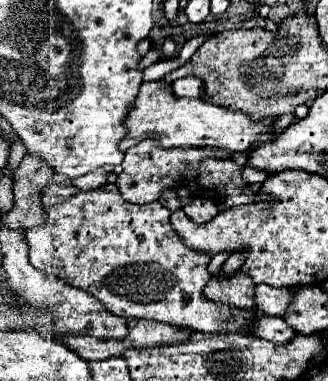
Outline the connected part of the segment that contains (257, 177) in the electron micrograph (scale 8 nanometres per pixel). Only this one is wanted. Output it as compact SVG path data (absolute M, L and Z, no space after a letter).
M243 167L241 177L243 177L247 183L263 183L263 181L269 177L269 173L261 173L259 169L253 169L253 167Z

